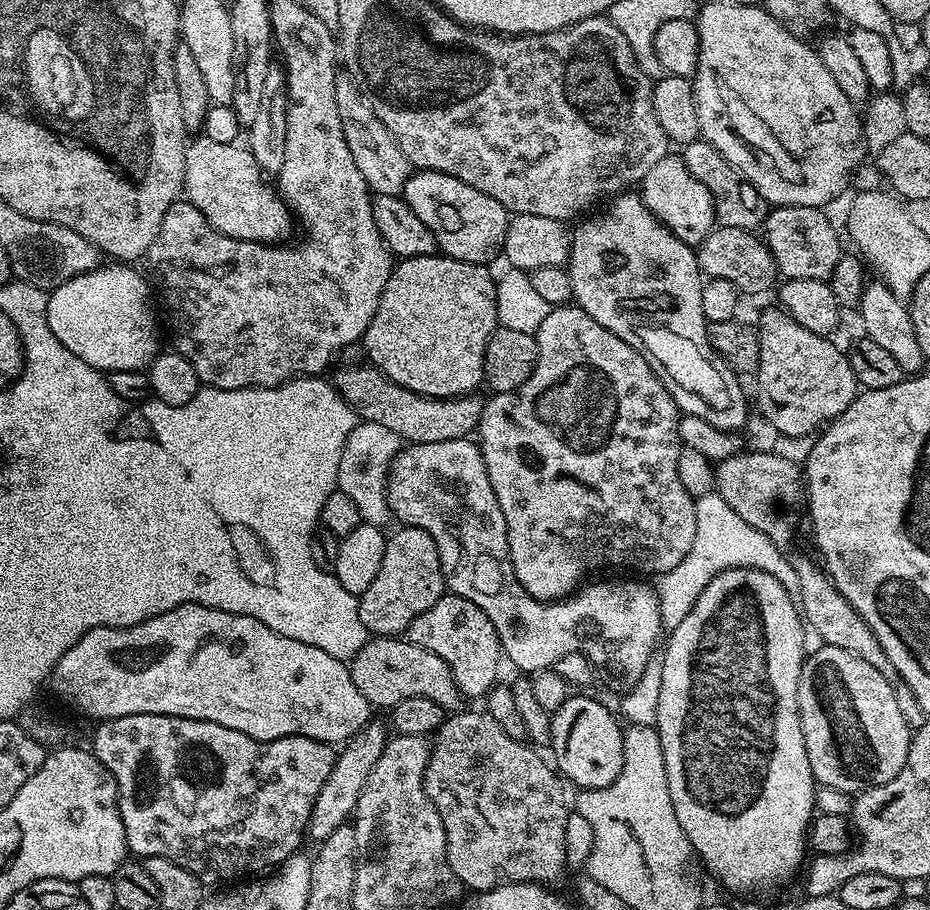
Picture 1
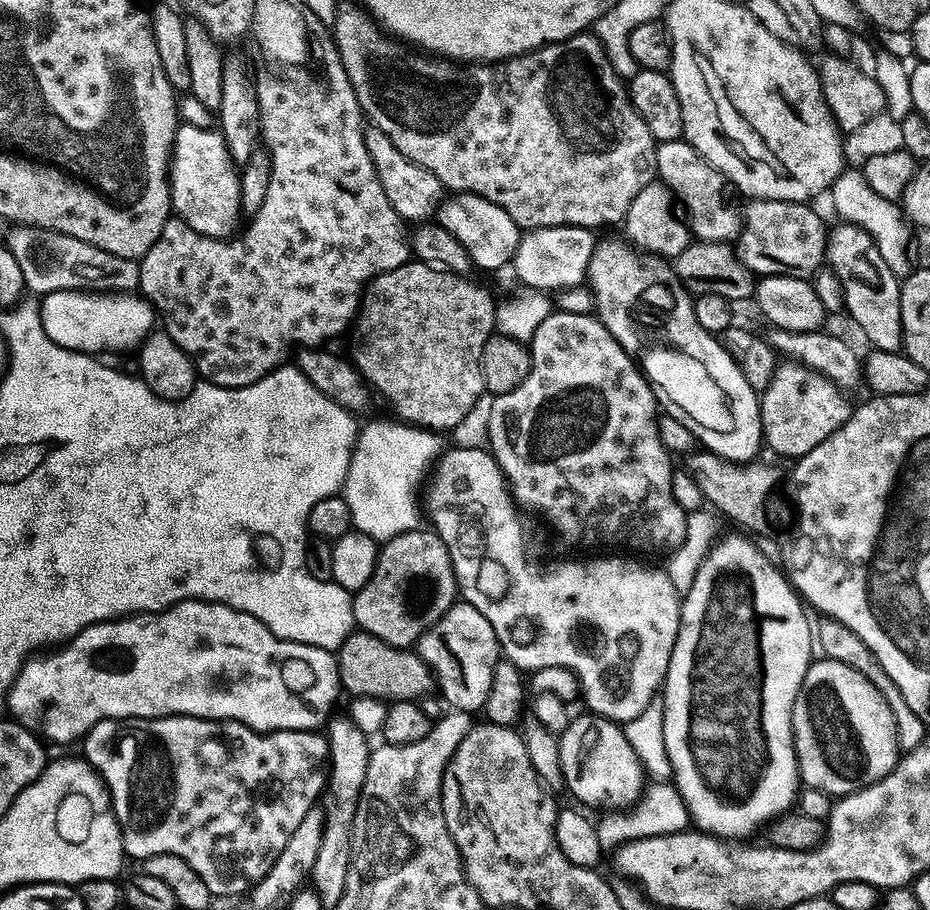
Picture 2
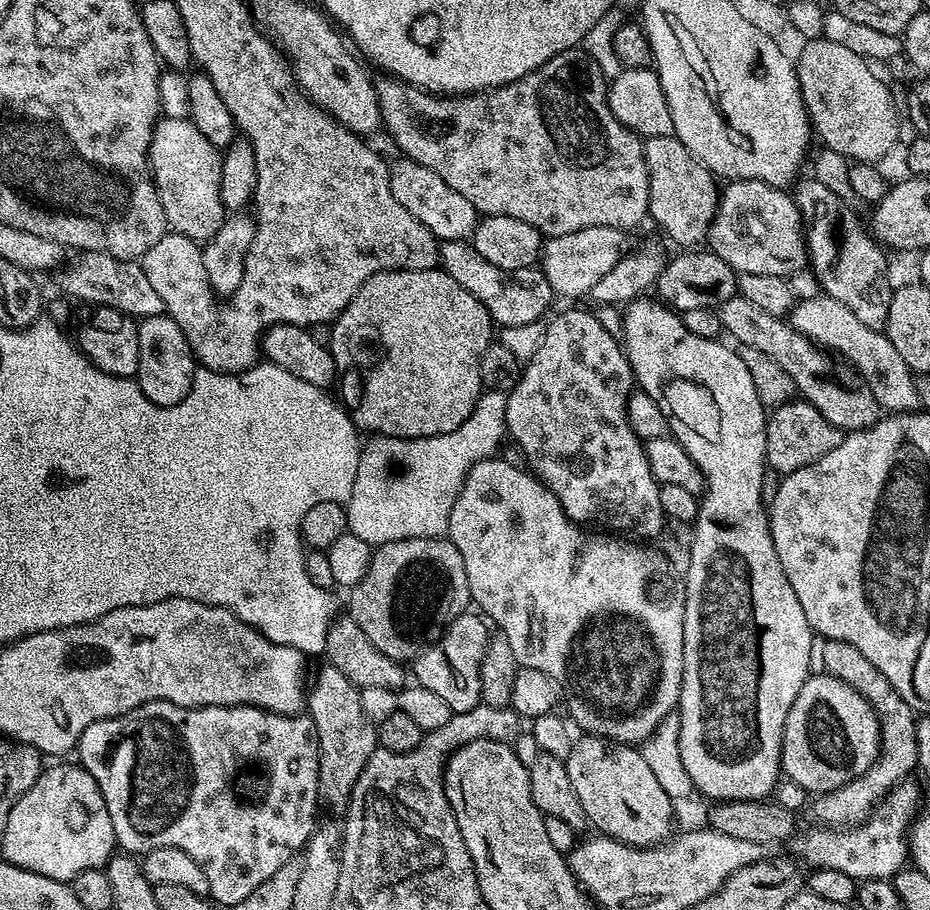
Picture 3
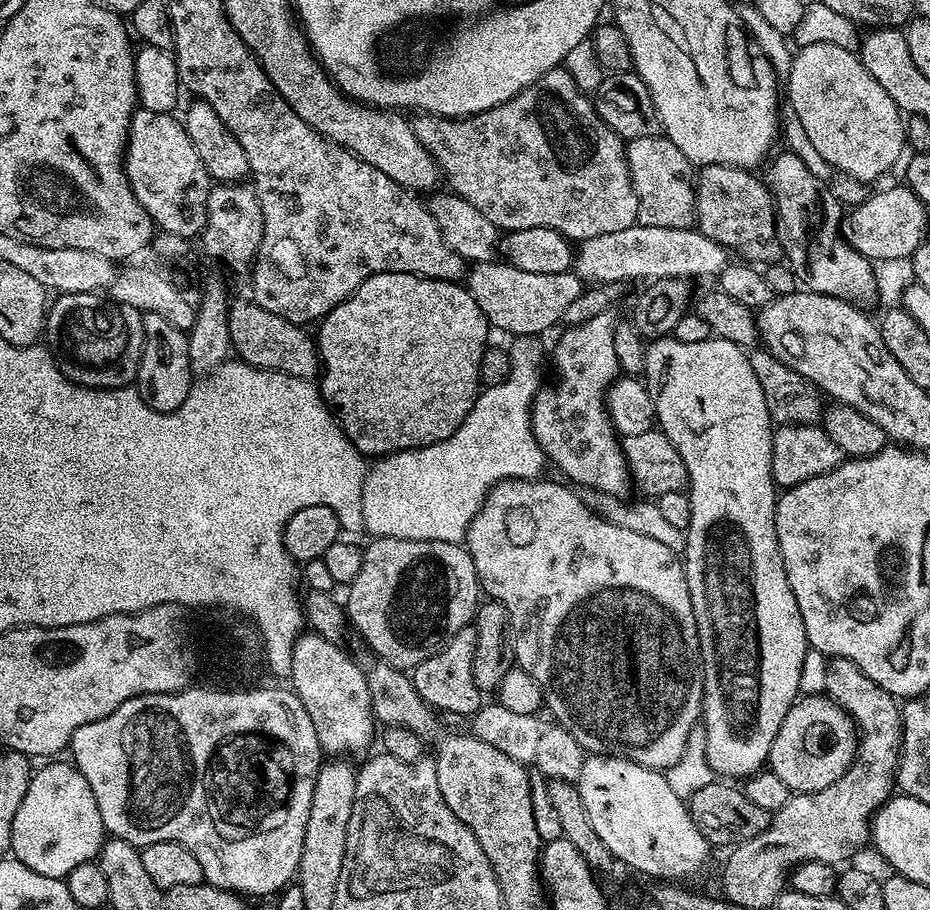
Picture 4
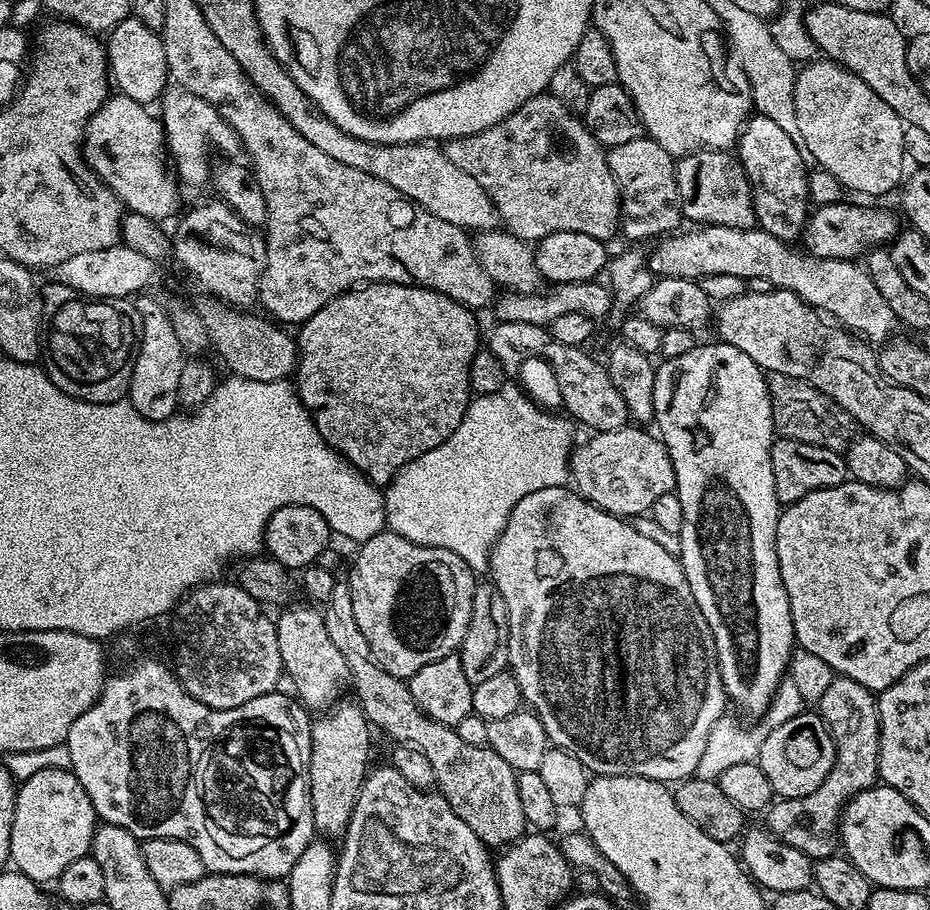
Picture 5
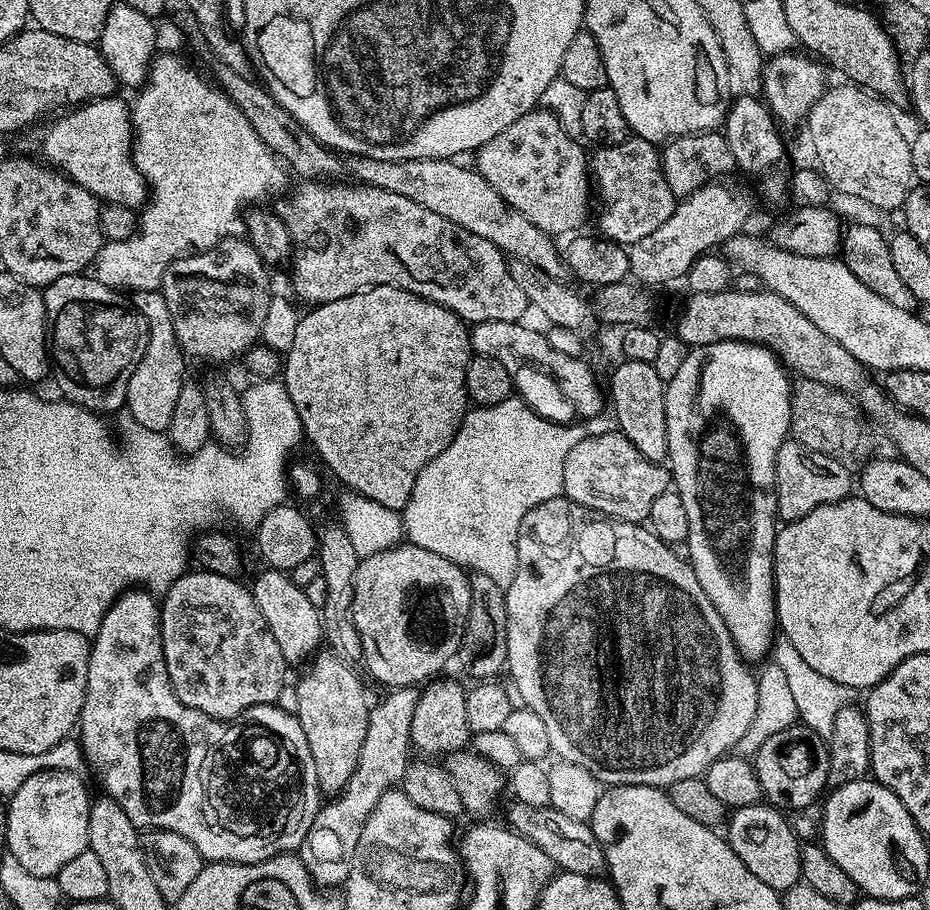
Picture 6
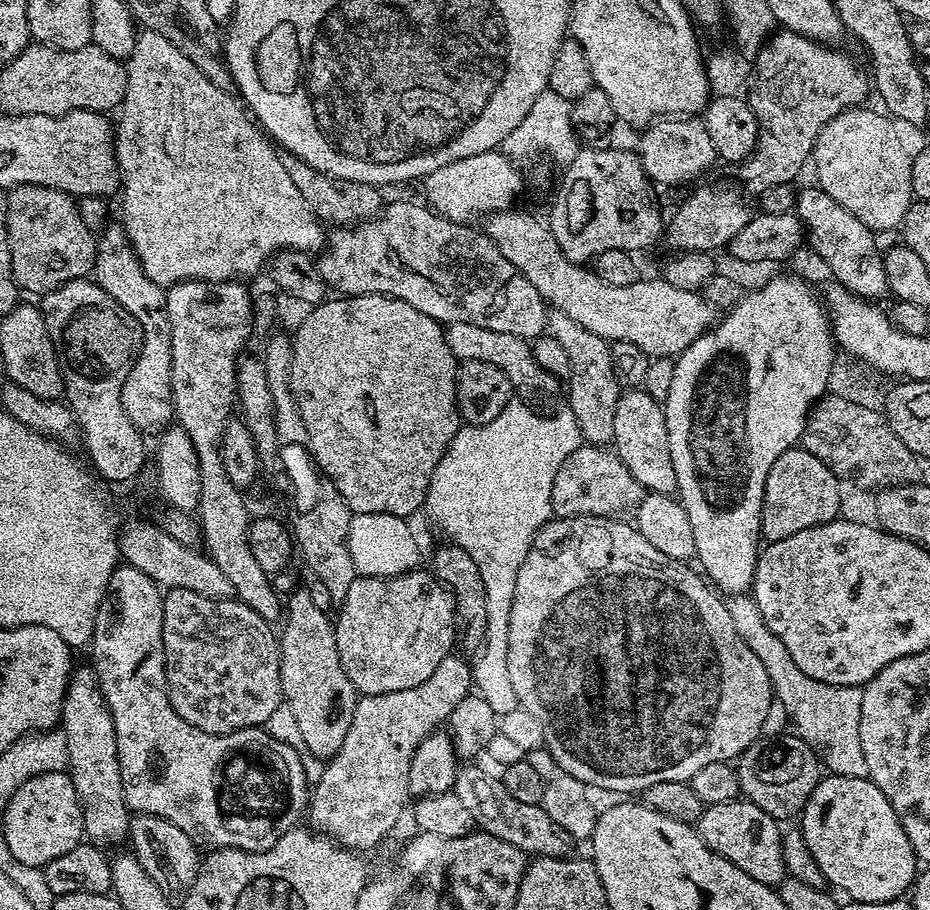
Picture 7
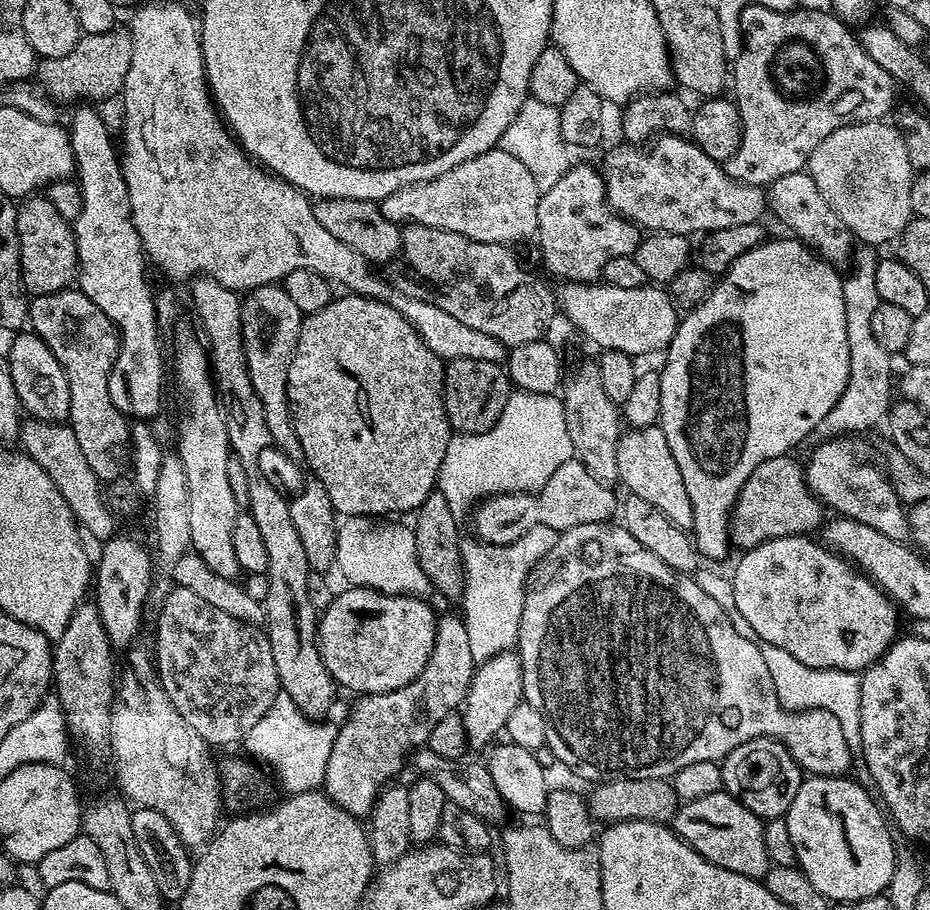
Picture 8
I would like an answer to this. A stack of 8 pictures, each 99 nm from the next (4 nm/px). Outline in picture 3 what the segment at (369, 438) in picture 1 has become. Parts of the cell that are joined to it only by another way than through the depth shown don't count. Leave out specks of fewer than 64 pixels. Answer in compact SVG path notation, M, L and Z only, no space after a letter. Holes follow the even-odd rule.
M485 391L481 395L479 402L474 406L474 410L470 414L470 418L466 418L466 422L462 422L462 426L458 426L458 430L450 430L450 434L438 434L437 436L427 436L426 438L394 438L393 436L377 436L373 435L372 440L363 445L360 450L360 461L358 462L358 475L354 478L354 494L350 494L347 502L348 510L348 531L353 532L358 538L362 538L362 542L379 546L389 544L390 542L398 542L406 538L440 538L448 531L448 519L450 512L454 506L454 502L458 498L458 494L462 490L464 480L468 477L468 471L473 468L479 460L487 460L495 457L496 452L500 448L500 443L506 440L506 429L504 419L506 418L506 396L503 392Z

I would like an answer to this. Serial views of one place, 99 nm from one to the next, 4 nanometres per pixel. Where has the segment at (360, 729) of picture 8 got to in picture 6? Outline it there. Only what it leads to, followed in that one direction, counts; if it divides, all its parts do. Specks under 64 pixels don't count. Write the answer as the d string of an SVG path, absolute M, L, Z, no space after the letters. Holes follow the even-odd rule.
M415 687L394 688L384 695L388 696L382 697L377 704L375 701L368 709L366 736L362 738L362 750L358 754L354 774L350 774L350 782L346 782L339 794L324 802L328 804L321 803L317 807L314 822L310 822L306 838L298 845L302 866L306 866L317 885L343 885L350 874L354 850L358 850L358 838L362 838L362 826L366 826L366 818L374 806L378 806L378 798L382 798L384 792L395 789L403 781L404 772L408 769L410 726L420 692Z

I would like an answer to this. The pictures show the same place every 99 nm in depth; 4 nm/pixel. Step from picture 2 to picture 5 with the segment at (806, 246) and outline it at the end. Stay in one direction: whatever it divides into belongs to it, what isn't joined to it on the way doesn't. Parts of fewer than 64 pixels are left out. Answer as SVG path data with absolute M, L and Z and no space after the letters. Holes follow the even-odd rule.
M705 148L679 157L676 160L676 181L685 221L693 220L691 223L696 226L757 227L752 187L739 159L731 151Z

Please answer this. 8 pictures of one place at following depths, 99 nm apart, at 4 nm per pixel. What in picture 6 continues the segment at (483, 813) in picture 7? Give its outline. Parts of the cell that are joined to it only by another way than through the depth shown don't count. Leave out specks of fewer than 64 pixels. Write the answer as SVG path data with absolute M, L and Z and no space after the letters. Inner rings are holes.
M515 802L509 805L507 827L538 846L538 850L542 850L542 854L546 854L546 858L550 858L559 871L583 876L600 876L605 871L604 851L598 838L594 838L591 823L566 818L566 814L558 814L558 810L551 806L543 808Z

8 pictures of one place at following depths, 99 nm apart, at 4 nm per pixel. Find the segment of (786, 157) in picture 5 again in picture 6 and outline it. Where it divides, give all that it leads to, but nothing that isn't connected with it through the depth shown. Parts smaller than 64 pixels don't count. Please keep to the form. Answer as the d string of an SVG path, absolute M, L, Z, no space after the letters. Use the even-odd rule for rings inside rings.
M737 96L728 105L728 113L724 115L722 135L730 146L732 163L737 169L749 172L752 176L768 176L772 172L772 180L764 180L758 188L758 196L768 204L785 203L788 200L790 172L784 161L784 142L780 138L777 121L768 110L763 99L755 96Z

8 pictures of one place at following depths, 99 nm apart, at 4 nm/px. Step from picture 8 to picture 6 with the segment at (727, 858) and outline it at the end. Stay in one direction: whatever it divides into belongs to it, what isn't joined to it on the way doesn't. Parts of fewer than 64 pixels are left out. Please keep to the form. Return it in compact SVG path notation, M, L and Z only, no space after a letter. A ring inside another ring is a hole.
M759 802L754 806L735 809L726 820L726 839L728 844L742 858L746 870L766 882L775 892L783 893L795 884L801 883L800 850L801 841L793 831L789 817L781 809Z

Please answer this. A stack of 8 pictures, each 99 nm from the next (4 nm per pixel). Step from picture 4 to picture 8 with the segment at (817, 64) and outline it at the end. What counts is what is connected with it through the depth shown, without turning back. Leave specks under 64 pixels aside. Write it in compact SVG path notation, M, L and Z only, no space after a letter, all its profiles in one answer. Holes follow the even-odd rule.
M879 123L847 124L831 132L812 151L808 159L806 171L814 178L814 186L818 186L818 194L826 198L830 210L842 218L842 222L851 230L853 237L861 245L883 246L888 239L899 238L904 235L904 228L913 219L910 206L910 186L914 169L906 158L904 139L900 129L895 126L880 128Z

